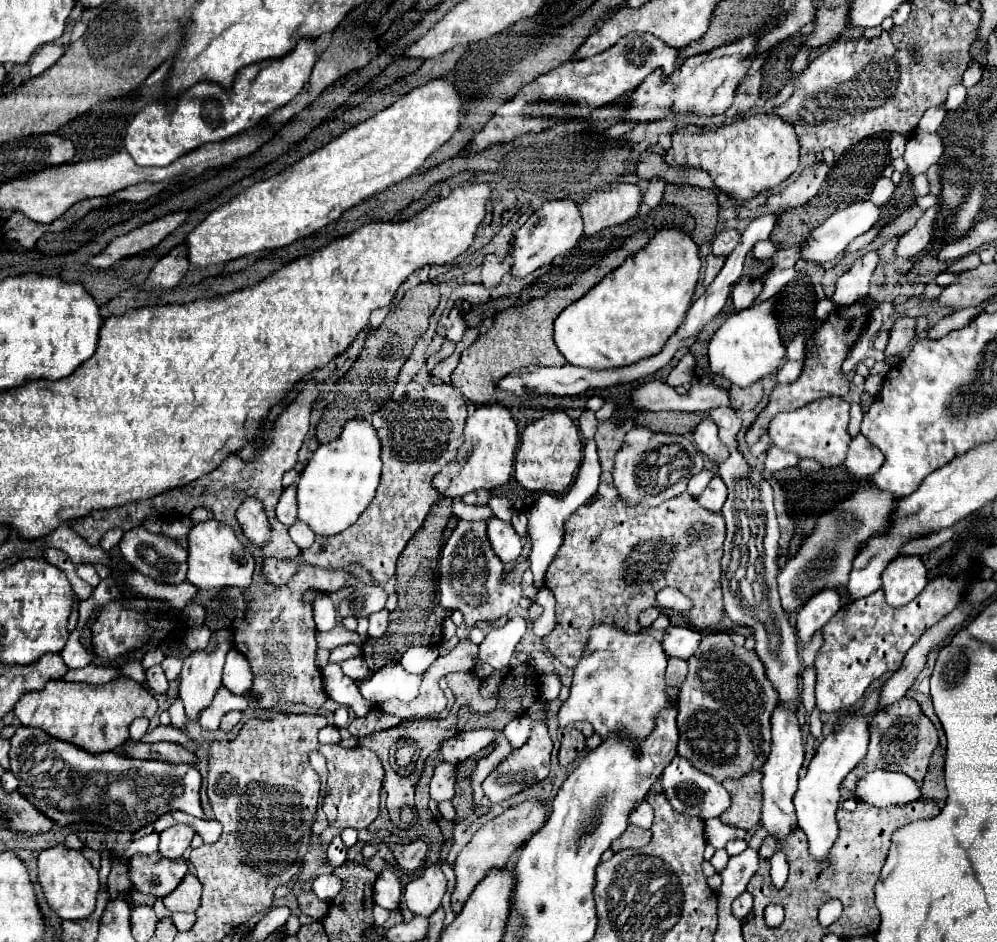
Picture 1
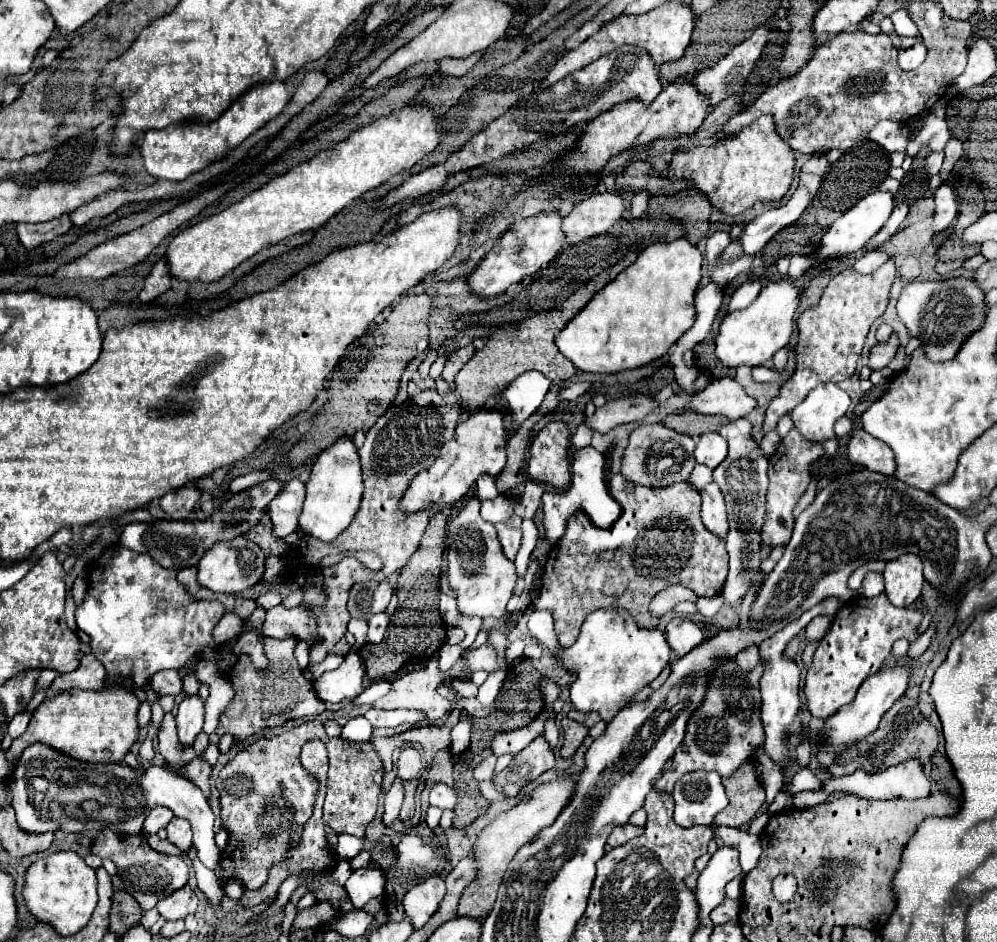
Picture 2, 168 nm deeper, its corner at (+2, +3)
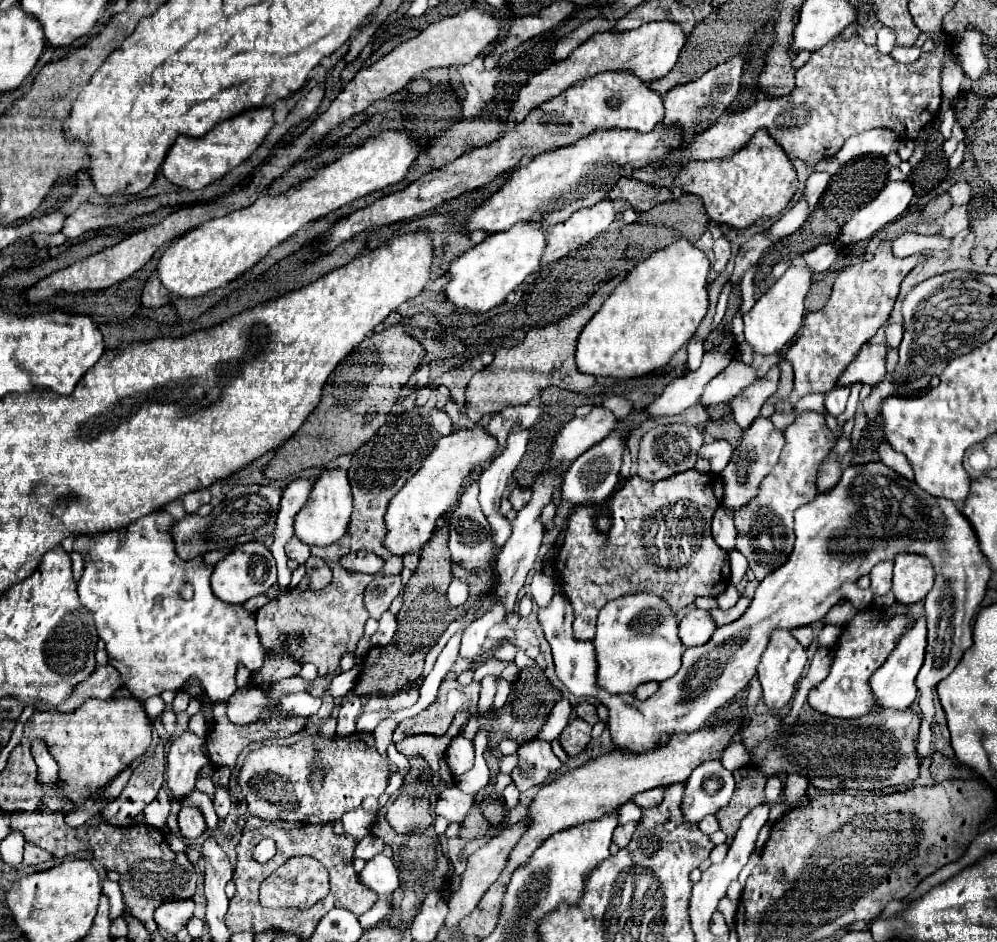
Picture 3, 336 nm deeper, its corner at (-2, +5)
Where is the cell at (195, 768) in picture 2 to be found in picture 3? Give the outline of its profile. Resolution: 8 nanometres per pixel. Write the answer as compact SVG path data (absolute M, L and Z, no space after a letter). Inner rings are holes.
M220 789L216 791L216 799L214 799L214 809L216 809L216 815L222 819L226 819L228 811L230 811L230 795L226 793L226 789Z

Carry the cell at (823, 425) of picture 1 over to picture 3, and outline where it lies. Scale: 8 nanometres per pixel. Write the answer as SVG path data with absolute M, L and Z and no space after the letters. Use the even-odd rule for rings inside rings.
M834 387L830 393L826 393L826 409L828 409L828 415L838 417L846 409L848 397L850 397L850 387Z

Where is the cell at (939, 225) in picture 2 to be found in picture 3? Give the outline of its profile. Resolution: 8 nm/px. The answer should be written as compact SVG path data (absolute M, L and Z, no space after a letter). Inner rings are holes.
M956 182L950 187L950 197L952 197L954 205L968 204L972 198L971 188L966 182Z

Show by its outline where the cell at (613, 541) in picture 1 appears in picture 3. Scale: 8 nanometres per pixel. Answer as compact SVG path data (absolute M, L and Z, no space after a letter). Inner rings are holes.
M688 469L658 483L642 477L626 481L606 503L612 519L606 533L596 529L598 509L594 505L576 507L560 549L568 557L558 567L562 589L576 613L574 637L590 641L598 609L630 593L654 593L668 601L674 611L692 605L696 597L720 595L728 585L730 561L728 553L714 543L710 523L714 509L722 505L722 495L724 481L720 475Z

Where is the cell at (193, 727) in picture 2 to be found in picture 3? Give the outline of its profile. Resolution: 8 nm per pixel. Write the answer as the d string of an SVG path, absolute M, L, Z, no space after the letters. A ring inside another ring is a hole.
M186 731L176 741L172 741L168 749L168 787L174 801L184 801L192 791L196 783L198 771L210 763L210 759L204 755L206 745L204 739Z

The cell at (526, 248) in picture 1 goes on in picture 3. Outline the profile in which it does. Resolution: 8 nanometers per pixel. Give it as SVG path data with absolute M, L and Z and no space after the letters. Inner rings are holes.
M516 223L508 231L488 235L482 243L464 251L448 265L448 283L444 285L446 301L452 303L454 313L460 315L486 313L502 305L506 295L514 291L526 279L526 275L540 265L544 247L544 231L538 223Z

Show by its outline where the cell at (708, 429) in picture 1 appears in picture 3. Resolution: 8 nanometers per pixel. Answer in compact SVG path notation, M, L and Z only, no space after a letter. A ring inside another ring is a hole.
M712 441L712 443L704 443L702 445L700 455L710 461L712 473L722 473L722 469L732 459L732 451L734 449L732 449L732 445L728 441Z

